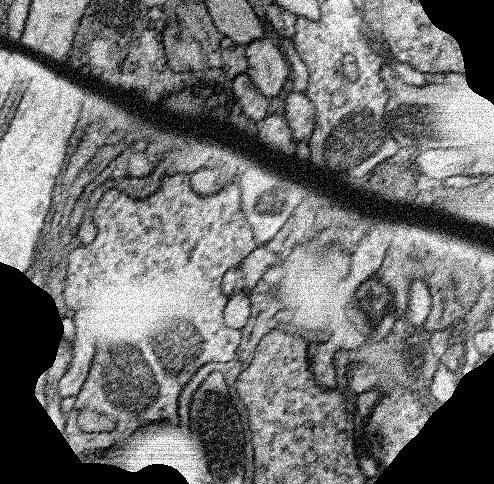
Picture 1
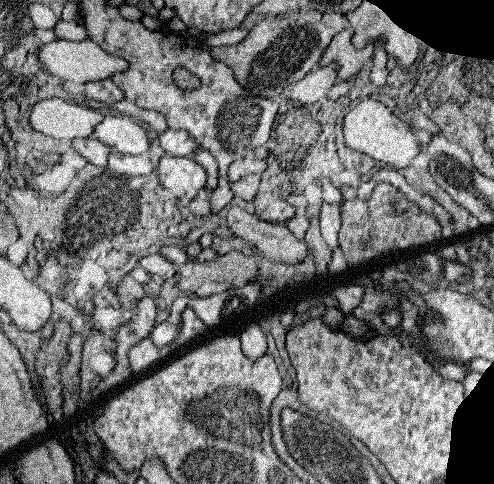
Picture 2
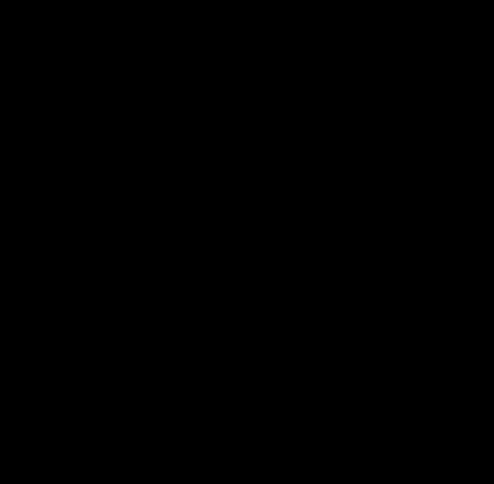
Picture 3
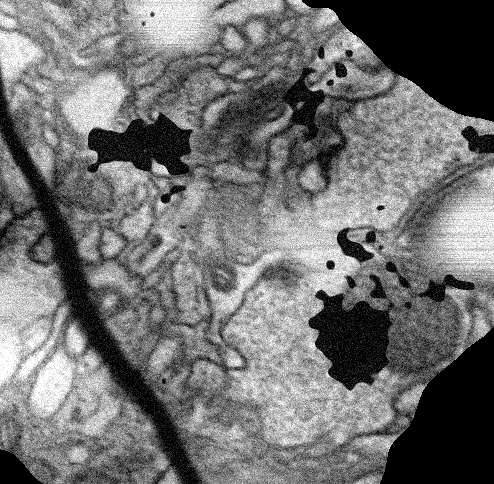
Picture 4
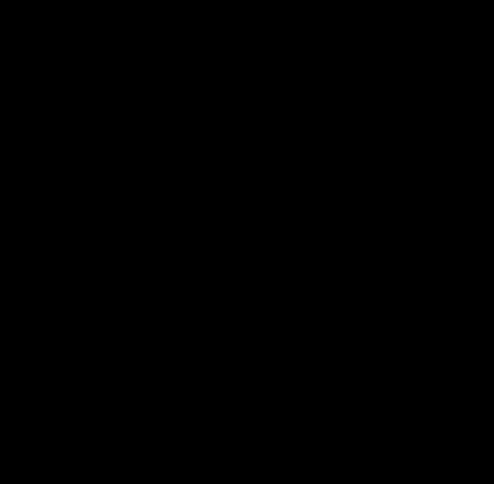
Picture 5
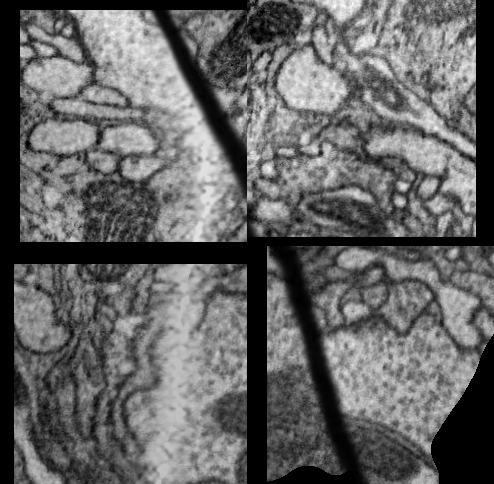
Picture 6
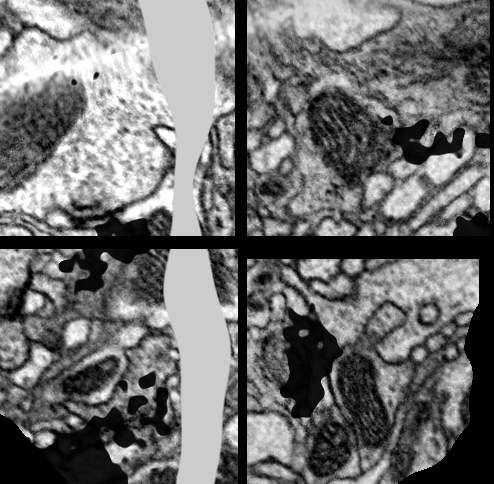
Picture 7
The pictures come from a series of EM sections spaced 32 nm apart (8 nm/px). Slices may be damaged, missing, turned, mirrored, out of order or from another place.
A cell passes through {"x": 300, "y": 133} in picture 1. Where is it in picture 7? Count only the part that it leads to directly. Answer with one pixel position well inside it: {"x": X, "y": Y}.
{"x": 351, "y": 263}

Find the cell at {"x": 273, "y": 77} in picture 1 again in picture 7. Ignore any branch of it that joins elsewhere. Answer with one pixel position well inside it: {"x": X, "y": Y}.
{"x": 407, "y": 196}

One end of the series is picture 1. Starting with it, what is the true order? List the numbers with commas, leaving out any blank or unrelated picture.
1, 2, 4, 6, 7

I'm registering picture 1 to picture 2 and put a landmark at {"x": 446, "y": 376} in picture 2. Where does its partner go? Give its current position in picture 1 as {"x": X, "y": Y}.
{"x": 360, "y": 461}

